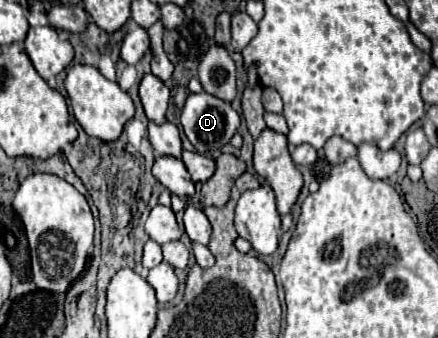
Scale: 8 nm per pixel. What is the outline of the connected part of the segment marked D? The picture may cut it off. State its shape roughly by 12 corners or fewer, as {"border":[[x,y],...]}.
{"border":[[189,94],[185,136],[199,154],[217,152],[239,128],[231,104]]}

